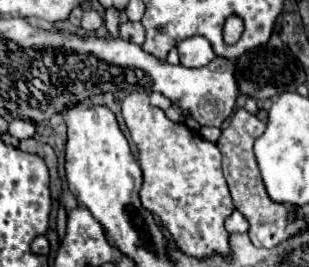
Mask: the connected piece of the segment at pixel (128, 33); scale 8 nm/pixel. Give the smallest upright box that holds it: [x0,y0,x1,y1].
[119,22,145,44]

